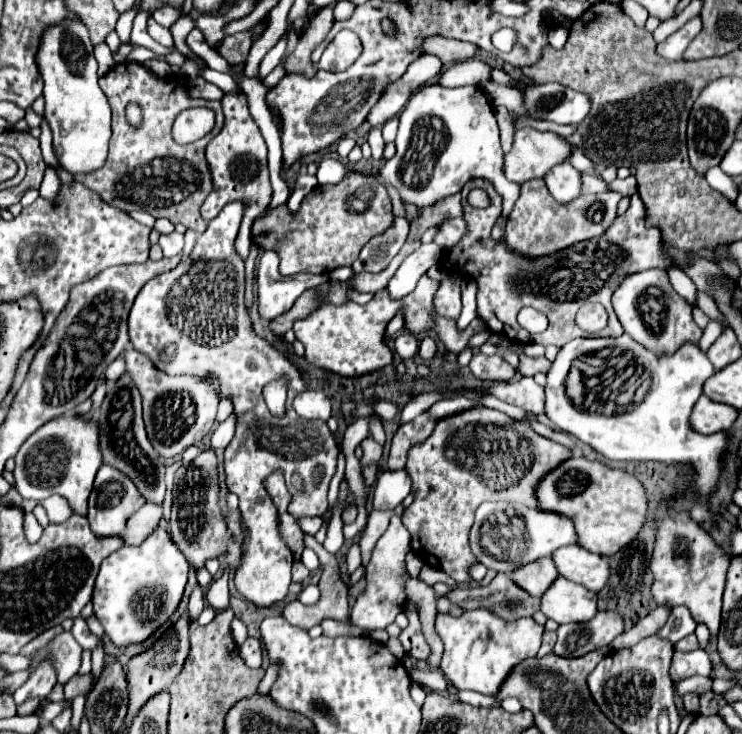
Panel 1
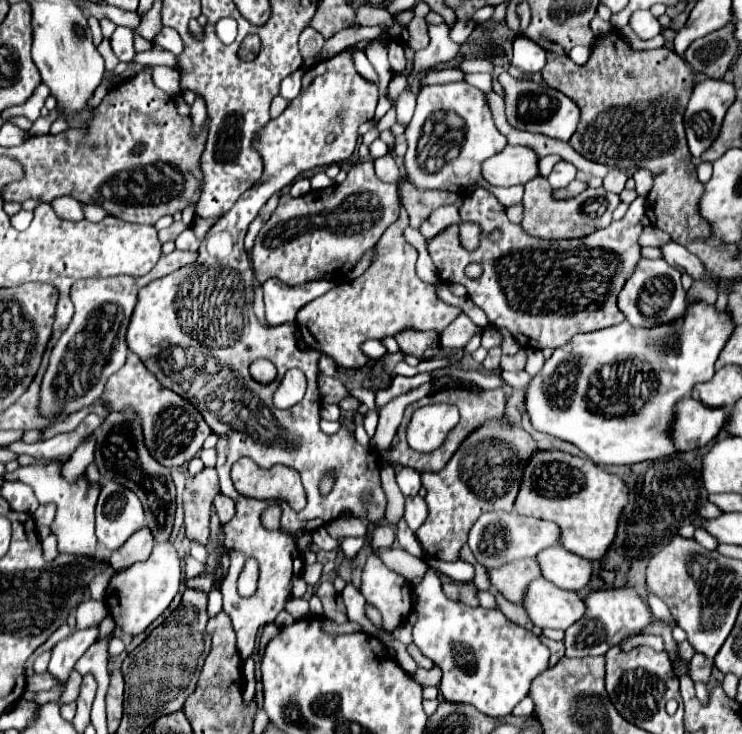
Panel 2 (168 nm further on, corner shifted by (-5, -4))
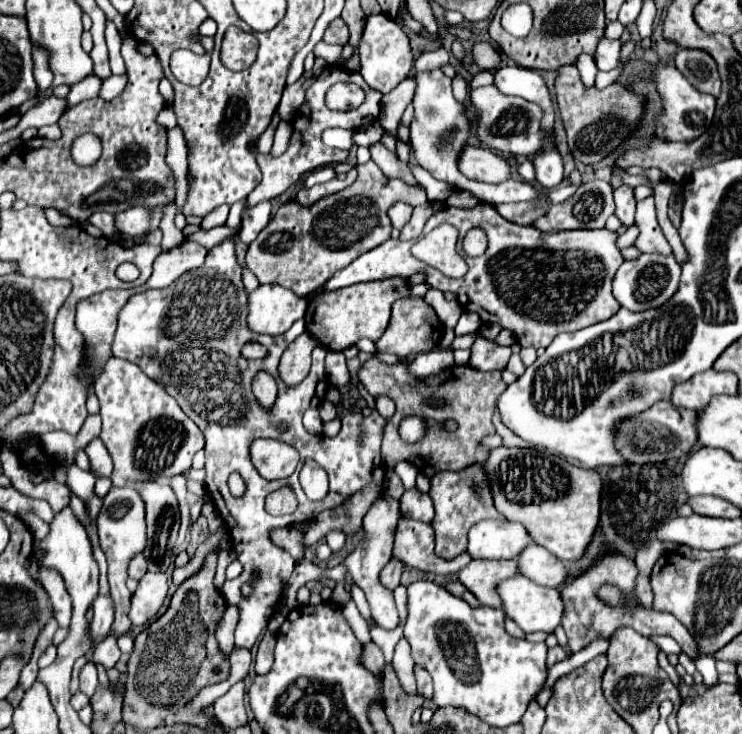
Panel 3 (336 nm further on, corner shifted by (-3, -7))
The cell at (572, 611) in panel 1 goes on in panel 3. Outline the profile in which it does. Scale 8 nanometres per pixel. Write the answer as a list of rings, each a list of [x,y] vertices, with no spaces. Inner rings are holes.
[[[513,575],[497,585],[497,593],[503,601],[505,615],[509,619],[513,619],[525,633],[535,633],[535,631],[553,633],[553,629],[561,623],[563,607],[561,607],[561,597],[559,597],[557,589],[541,587],[523,575]]]

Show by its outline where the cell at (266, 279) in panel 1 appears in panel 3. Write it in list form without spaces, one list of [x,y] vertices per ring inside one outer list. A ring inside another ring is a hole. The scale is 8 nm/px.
[[[259,285],[249,293],[247,327],[253,333],[281,335],[305,315],[307,301],[281,285]]]

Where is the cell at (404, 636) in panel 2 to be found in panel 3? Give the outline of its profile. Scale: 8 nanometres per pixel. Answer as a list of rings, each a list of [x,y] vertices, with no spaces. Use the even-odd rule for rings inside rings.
[[[401,639],[395,647],[395,657],[393,657],[393,669],[397,673],[397,679],[403,687],[403,691],[407,695],[415,695],[417,693],[417,683],[415,683],[415,673],[413,673],[415,661],[411,659],[409,653],[409,643],[405,639]]]

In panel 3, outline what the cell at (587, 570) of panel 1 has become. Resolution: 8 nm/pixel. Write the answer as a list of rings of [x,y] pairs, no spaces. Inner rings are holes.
[[[529,545],[517,557],[517,569],[521,575],[543,587],[559,587],[567,577],[567,567],[539,545]]]

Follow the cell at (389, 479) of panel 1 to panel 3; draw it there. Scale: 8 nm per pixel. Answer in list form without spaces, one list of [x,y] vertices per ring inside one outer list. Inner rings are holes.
[[[401,461],[401,463],[395,465],[395,473],[401,477],[405,489],[415,487],[415,477],[417,477],[417,473],[419,473],[419,469],[417,469],[415,465],[409,465],[407,461]]]

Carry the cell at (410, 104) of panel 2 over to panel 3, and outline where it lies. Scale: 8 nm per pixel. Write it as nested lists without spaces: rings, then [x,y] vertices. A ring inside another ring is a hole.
[[[383,13],[369,15],[365,19],[365,29],[361,33],[357,51],[359,51],[359,63],[361,63],[359,73],[363,75],[363,79],[371,89],[377,89],[381,93],[389,93],[391,89],[395,89],[413,69],[413,53],[411,53],[409,37],[391,17]]]

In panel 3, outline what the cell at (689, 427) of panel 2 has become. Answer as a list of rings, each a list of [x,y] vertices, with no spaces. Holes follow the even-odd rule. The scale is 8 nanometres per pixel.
[[[657,401],[651,409],[637,413],[633,417],[623,419],[615,429],[615,449],[621,453],[625,463],[661,463],[667,459],[679,459],[681,455],[689,453],[689,449],[697,443],[697,433],[693,429],[693,421],[697,421],[695,411],[679,411],[669,401]]]

